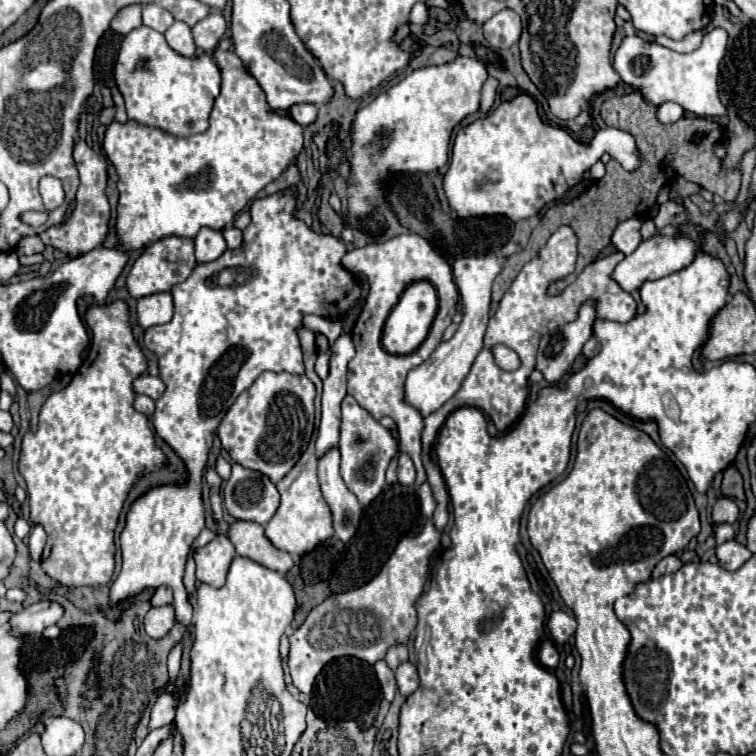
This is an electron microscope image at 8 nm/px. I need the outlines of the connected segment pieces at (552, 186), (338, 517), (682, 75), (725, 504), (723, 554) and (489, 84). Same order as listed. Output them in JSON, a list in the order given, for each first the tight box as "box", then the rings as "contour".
[{"box":[444,94,640,222],"contour":[[[518,94],[516,98],[502,102],[488,116],[460,128],[454,140],[450,168],[444,176],[444,192],[458,218],[506,214],[510,220],[518,222],[562,198],[604,152],[610,152],[610,156],[628,172],[640,168],[640,152],[636,148],[636,138],[630,132],[604,128],[596,132],[588,146],[584,146],[566,130],[544,124],[538,116],[534,98],[530,94]]]},{"box":[318,448,362,544],"contour":[[[336,448],[318,460],[318,478],[322,496],[332,510],[334,532],[342,542],[348,544],[356,534],[362,506],[340,478],[340,452]]]},{"box":[614,28,728,118],"contour":[[[714,28],[704,34],[702,46],[690,54],[678,54],[660,44],[646,42],[638,36],[626,36],[614,54],[614,70],[620,78],[636,90],[642,90],[644,98],[656,106],[674,100],[686,112],[698,118],[726,116],[726,106],[720,102],[718,74],[720,62],[726,54],[728,32],[724,28]]]},{"box":[712,496,738,524],"contour":[[[722,496],[716,500],[714,508],[712,508],[712,522],[714,524],[734,524],[738,518],[738,506],[734,504],[734,500]]]},{"box":[716,540,752,570],"contour":[[[726,540],[724,544],[716,546],[716,556],[726,570],[738,570],[752,556],[752,552],[736,540]]]},{"box":[480,76,498,114],"contour":[[[490,76],[490,78],[486,80],[486,84],[484,84],[484,102],[482,102],[482,106],[480,106],[480,110],[482,110],[484,114],[490,112],[494,100],[496,100],[496,90],[498,90],[498,80]]]}]

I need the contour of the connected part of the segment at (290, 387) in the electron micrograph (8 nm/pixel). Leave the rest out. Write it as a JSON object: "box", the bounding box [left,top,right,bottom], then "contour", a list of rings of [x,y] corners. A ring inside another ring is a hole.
{"box":[218,372,316,484],"contour":[[[264,372],[230,406],[218,426],[218,438],[230,458],[244,468],[262,472],[278,484],[298,462],[314,432],[316,386],[306,376]]]}

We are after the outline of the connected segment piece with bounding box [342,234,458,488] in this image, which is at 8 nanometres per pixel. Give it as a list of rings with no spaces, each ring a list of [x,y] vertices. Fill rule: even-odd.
[[[402,234],[384,244],[368,244],[364,248],[354,248],[342,258],[342,266],[356,266],[356,270],[364,272],[370,282],[370,294],[352,330],[356,356],[348,364],[348,394],[354,396],[356,402],[364,410],[368,410],[376,420],[380,420],[386,414],[394,418],[398,426],[398,434],[400,434],[402,452],[406,452],[416,466],[416,472],[418,472],[416,488],[418,488],[420,484],[426,482],[426,472],[420,460],[420,452],[422,452],[420,430],[424,428],[424,420],[420,418],[420,414],[412,414],[412,408],[404,402],[404,378],[408,370],[416,368],[420,362],[424,362],[432,354],[432,350],[435,350],[440,344],[442,332],[450,326],[452,316],[456,314],[458,290],[452,280],[452,268],[446,262],[446,258],[438,254],[432,248],[432,244],[418,234]],[[414,280],[430,280],[436,286],[440,308],[430,328],[430,334],[418,350],[414,350],[412,354],[404,354],[404,356],[390,356],[380,342],[384,320],[388,318],[390,310],[398,302],[402,290],[410,286]]]

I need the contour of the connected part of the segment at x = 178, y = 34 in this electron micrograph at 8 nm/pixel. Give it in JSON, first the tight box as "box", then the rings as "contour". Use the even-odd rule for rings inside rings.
{"box":[164,22,198,56],"contour":[[[174,22],[166,30],[164,36],[166,36],[166,42],[170,44],[170,48],[174,48],[182,56],[194,56],[198,52],[198,46],[194,44],[192,28],[186,22]]]}

